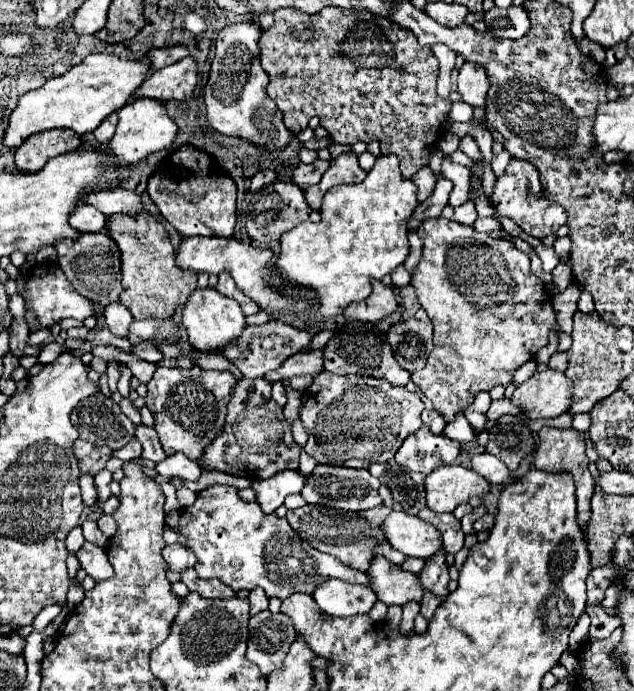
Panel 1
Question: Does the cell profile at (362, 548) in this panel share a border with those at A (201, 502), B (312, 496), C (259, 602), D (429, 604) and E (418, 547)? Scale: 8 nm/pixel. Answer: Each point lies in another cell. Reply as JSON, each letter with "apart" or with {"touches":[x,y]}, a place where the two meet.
{"A":{"touches":[322,551]},"B":{"touches":[343,509]},"C":"apart","D":"apart","E":{"touches":[381,526]}}

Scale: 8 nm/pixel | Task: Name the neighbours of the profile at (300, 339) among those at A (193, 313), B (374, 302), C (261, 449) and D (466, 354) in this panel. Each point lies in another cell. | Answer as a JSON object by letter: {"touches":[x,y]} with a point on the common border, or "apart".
{"A":{"touches":[231,340]},"B":"apart","C":{"touches":[253,378]},"D":"apart"}

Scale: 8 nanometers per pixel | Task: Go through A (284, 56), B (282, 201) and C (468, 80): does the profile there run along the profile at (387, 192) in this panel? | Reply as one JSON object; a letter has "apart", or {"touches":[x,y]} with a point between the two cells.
{"A":{"touches":[398,164]},"B":{"touches":[301,222]},"C":"apart"}

